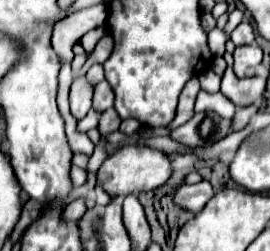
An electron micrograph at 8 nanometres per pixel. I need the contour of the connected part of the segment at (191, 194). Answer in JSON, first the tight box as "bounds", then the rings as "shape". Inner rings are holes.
{"bounds":[174,181,214,211],"shape":[[[200,181],[196,185],[182,185],[176,195],[174,201],[176,205],[190,209],[190,211],[200,211],[204,209],[204,205],[214,197],[214,189],[208,181]]]}

